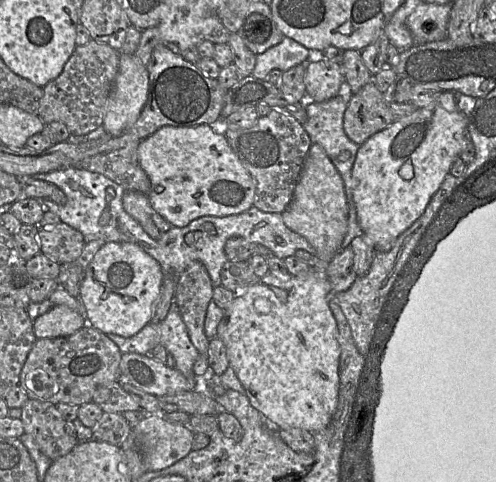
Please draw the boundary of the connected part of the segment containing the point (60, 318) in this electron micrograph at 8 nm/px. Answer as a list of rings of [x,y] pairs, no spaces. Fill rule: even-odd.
[[[55,305],[33,321],[37,339],[69,336],[86,325],[85,315],[65,305]]]

